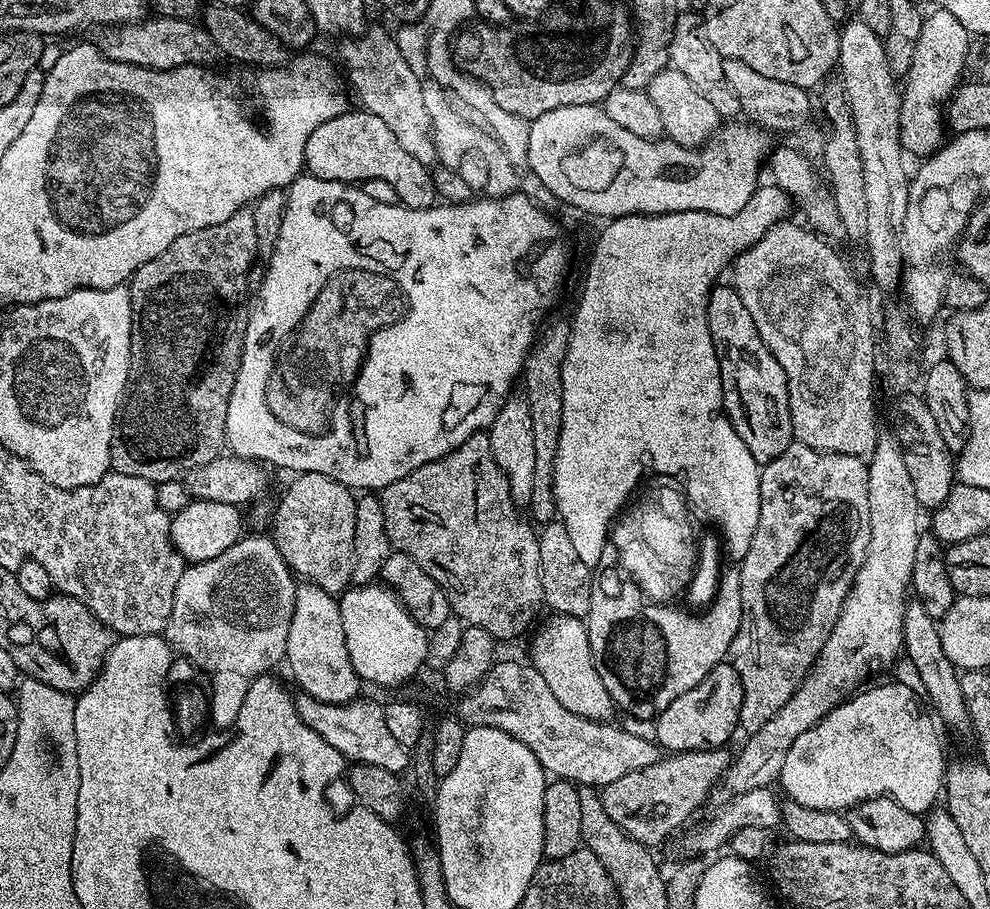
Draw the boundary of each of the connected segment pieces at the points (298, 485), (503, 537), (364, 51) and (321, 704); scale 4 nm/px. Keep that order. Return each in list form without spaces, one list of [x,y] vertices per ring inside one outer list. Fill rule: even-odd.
[[[302,472],[293,480],[296,481],[280,496],[280,505],[276,508],[276,521],[272,524],[270,535],[275,540],[282,558],[297,577],[303,578],[309,584],[316,584],[328,593],[340,594],[349,587],[352,579],[352,561],[356,558],[354,514],[357,497],[353,489],[326,474]]]
[[[487,431],[475,432],[460,448],[379,489],[378,495],[393,549],[414,558],[446,590],[452,615],[460,617],[465,625],[486,630],[497,642],[522,635],[535,622],[540,608],[545,607],[538,562],[540,538],[537,529],[516,513],[518,505],[512,500],[510,482],[494,462]]]
[[[372,28],[360,33],[355,38],[343,41],[340,56],[344,59],[343,71],[351,91],[361,100],[363,111],[374,114],[386,122],[386,126],[398,138],[411,156],[418,162],[432,166],[437,163],[436,133],[432,130],[432,119],[426,114],[426,102],[422,98],[422,86],[414,78],[402,50],[398,50],[395,35],[384,28]],[[348,71],[348,76],[347,72]],[[353,88],[353,89],[352,89]]]
[[[300,694],[295,697],[296,715],[302,718],[306,726],[314,734],[318,734],[320,739],[326,741],[329,748],[333,748],[339,755],[343,756],[345,761],[357,762],[360,764],[369,764],[370,766],[382,766],[382,770],[403,773],[403,768],[410,764],[409,749],[402,746],[402,742],[397,742],[390,735],[390,730],[386,726],[386,714],[384,713],[384,704],[376,700],[363,700],[357,698],[346,704],[327,704],[324,701],[315,700],[312,696]]]

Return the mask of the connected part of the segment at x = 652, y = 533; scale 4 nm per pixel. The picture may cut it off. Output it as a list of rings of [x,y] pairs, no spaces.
[[[662,486],[646,495],[640,504],[631,503],[613,523],[610,532],[611,545],[618,552],[625,572],[656,603],[669,603],[678,594],[683,595],[698,562],[700,533],[695,511],[687,495],[678,490]]]

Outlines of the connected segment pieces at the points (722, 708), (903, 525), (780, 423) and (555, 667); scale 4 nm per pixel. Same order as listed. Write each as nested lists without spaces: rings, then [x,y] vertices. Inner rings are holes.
[[[730,662],[715,664],[698,686],[686,690],[686,694],[678,694],[678,698],[674,698],[674,702],[655,717],[655,743],[668,754],[724,748],[732,731],[737,731],[741,710],[742,678],[738,678],[738,670],[734,670]]]
[[[881,435],[867,465],[870,546],[866,558],[848,592],[838,622],[816,656],[808,677],[762,730],[747,737],[744,749],[729,763],[724,779],[718,785],[725,797],[775,785],[780,779],[782,762],[786,762],[786,754],[790,754],[790,746],[794,746],[794,738],[806,734],[810,726],[853,695],[871,672],[894,663],[896,655],[899,652],[901,655],[904,648],[904,619],[910,603],[914,553],[918,550],[918,538],[926,532],[926,509],[918,502],[918,494],[914,494],[914,482],[910,482],[910,470],[906,470],[904,450],[895,435]]]
[[[717,283],[708,295],[708,325],[724,383],[731,395],[733,392],[740,399],[740,408],[744,411],[742,435],[746,446],[757,464],[769,464],[794,442],[786,374],[782,366],[778,366],[778,358],[774,358],[766,342],[762,342],[758,326],[754,326],[754,318],[750,318],[750,310],[746,310],[731,283]]]
[[[553,613],[550,618],[532,640],[529,657],[532,666],[542,674],[546,686],[566,710],[587,720],[609,721],[616,707],[594,666],[587,625],[579,617],[564,613]]]

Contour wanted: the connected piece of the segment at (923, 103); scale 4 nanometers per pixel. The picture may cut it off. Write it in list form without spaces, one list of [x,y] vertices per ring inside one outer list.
[[[932,10],[932,13],[923,17],[924,25],[918,37],[918,44],[914,53],[914,60],[910,64],[906,79],[903,81],[903,92],[901,95],[900,110],[900,136],[901,146],[905,153],[927,158],[945,143],[946,135],[946,116],[942,109],[947,105],[948,100],[956,93],[957,88],[962,83],[960,75],[964,72],[964,63],[968,60],[968,40],[970,34],[954,14]]]

